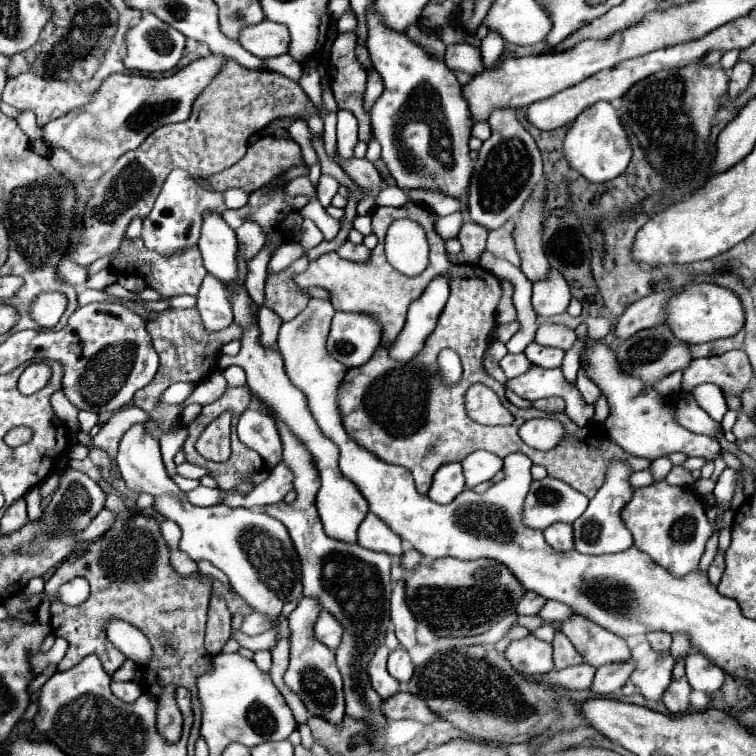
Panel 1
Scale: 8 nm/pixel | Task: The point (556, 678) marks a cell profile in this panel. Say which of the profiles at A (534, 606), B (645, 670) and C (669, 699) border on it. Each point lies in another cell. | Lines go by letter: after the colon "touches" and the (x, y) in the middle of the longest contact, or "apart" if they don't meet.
A: apart
B: apart
C: apart

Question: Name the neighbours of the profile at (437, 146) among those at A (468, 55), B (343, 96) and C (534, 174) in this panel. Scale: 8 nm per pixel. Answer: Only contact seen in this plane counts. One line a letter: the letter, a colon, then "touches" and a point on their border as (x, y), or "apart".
A: touches (446, 64)
B: touches (370, 123)
C: touches (470, 177)

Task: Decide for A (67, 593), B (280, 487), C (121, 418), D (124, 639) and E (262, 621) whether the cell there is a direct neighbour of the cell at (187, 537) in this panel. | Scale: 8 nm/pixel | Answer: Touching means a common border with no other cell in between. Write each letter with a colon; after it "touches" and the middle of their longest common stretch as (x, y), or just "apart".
A: apart
B: touches (241, 506)
C: touches (118, 449)
D: apart
E: touches (265, 614)

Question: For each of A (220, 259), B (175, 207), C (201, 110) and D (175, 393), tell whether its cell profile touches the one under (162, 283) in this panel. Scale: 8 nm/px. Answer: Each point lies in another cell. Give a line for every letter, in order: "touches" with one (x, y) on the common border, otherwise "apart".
A: touches (202, 259)
B: touches (160, 252)
C: touches (118, 246)
D: apart

